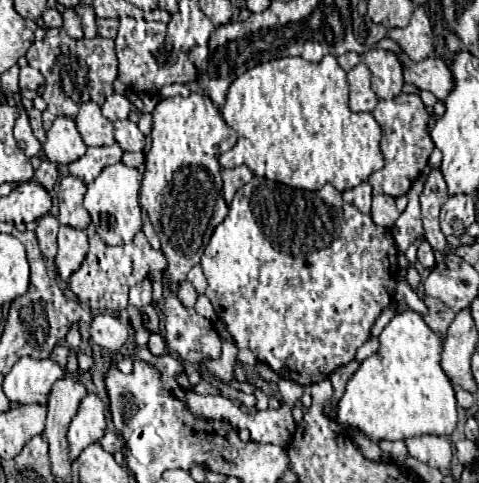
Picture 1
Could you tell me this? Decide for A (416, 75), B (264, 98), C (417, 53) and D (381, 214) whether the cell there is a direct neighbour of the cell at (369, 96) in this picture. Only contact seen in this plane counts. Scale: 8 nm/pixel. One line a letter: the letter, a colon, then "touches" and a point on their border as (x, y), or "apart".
A: apart
B: touches (348, 98)
C: apart
D: apart

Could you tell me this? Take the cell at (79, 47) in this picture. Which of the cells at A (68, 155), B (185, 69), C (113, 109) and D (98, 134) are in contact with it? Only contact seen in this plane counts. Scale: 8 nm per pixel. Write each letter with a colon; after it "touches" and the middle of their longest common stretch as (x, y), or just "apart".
A: touches (57, 117)
B: touches (116, 58)
C: touches (106, 98)
D: touches (78, 110)

